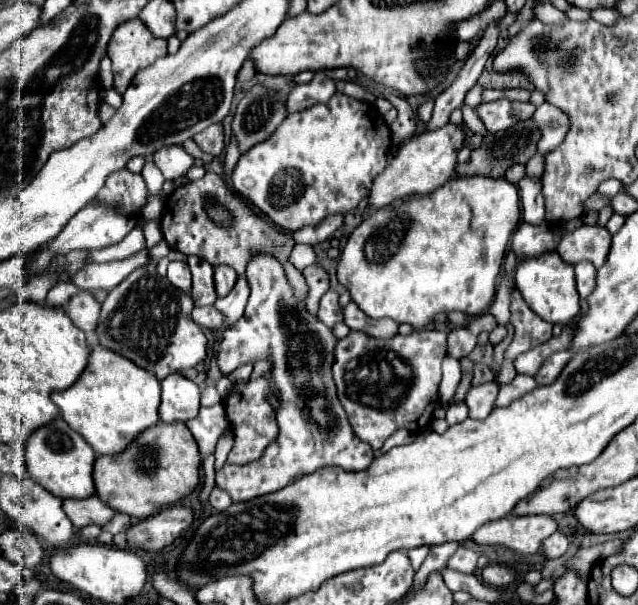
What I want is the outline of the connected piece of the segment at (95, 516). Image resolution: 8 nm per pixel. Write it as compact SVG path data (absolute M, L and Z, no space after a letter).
M97 494L89 498L65 498L63 512L71 520L75 528L83 528L87 524L107 524L115 510L111 510Z

